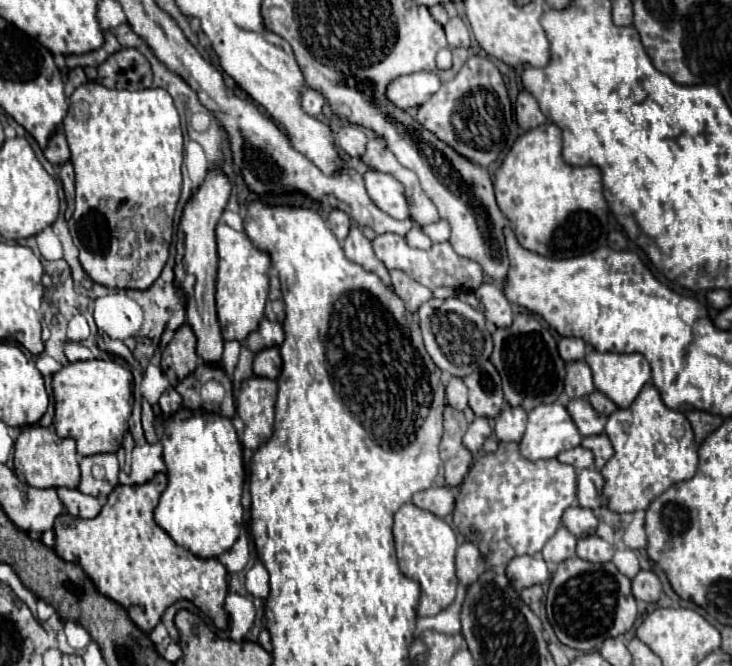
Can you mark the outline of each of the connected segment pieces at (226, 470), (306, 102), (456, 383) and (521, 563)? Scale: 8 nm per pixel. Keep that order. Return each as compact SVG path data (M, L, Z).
M180 408L166 424L162 436L162 456L168 468L168 486L160 496L160 502L154 510L154 520L164 528L178 546L188 548L198 558L218 558L238 540L242 528L242 492L244 492L244 462L242 462L242 444L238 440L232 420L218 414L202 414L188 408Z
M306 88L306 90L302 92L300 102L302 102L302 110L304 110L306 114L318 116L318 114L322 112L322 106L324 106L326 100L324 100L324 96L322 96L320 92L316 92L316 90L312 90L312 88Z
M452 378L448 382L446 398L448 398L450 406L456 410L464 410L468 406L468 390L466 390L466 384L462 382L462 378Z
M516 556L506 566L506 576L520 590L534 584L544 584L550 572L542 556Z

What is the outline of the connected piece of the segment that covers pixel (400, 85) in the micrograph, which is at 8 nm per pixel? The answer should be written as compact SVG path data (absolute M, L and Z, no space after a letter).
M430 72L406 74L390 82L390 86L386 88L386 98L390 98L394 106L410 110L424 104L440 88L440 84L440 78Z

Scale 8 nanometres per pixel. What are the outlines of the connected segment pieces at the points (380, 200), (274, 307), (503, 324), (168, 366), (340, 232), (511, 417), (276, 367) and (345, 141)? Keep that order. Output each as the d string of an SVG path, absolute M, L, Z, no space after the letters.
M368 170L368 172L364 172L362 178L364 178L366 192L370 194L370 200L382 212L386 212L398 220L410 218L410 204L404 198L402 184L394 176L378 172L378 170Z
M276 300L276 302L268 302L266 306L266 318L272 322L282 322L284 318L284 302Z
M486 282L476 292L476 298L482 302L484 316L488 322L496 324L498 328L510 328L512 326L512 306L502 294L500 286Z
M182 324L170 344L162 350L162 370L172 386L194 372L200 358L196 354L196 338L188 324Z
M332 210L328 216L328 226L334 232L334 236L338 238L338 242L344 242L350 232L350 218L340 210Z
M506 406L494 424L494 434L500 442L520 442L526 432L526 412L516 406Z
M266 348L254 358L254 374L264 378L278 378L282 370L282 358L278 348Z
M342 126L340 132L336 134L336 144L338 148L348 154L350 158L360 158L366 152L366 134L358 126Z

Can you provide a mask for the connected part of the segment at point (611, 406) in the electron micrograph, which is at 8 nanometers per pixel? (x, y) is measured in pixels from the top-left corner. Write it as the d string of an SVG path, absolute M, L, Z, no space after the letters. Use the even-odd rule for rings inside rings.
M594 390L594 392L588 396L588 400L590 400L590 404L594 406L594 410L598 410L598 412L604 414L604 416L610 416L610 414L616 410L616 404L614 404L610 398L606 398L602 392L598 392L598 390Z

